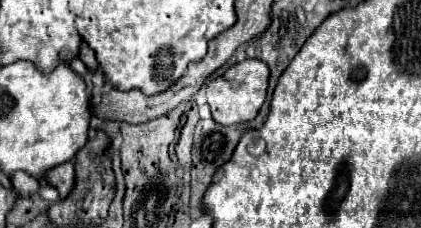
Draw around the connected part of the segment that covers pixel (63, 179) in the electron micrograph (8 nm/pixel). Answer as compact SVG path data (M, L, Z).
M68 161L68 163L62 163L62 165L46 171L44 179L46 179L52 187L58 189L60 197L64 197L64 195L68 195L70 189L74 187L74 165L72 165L70 161Z

